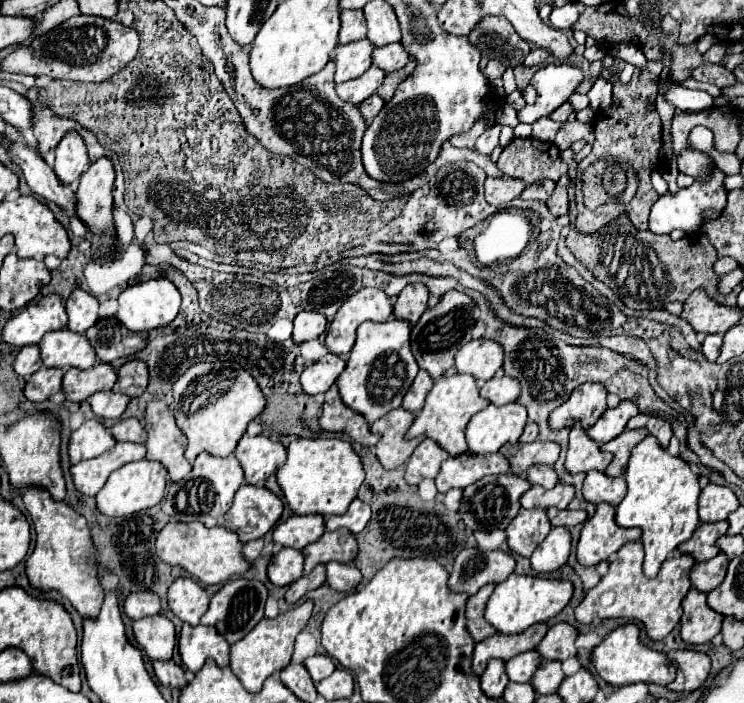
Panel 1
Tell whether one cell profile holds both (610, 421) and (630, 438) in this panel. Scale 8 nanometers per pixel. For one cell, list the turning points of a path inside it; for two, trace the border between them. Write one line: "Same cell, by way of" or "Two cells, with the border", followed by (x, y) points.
Two cells, with the border (600, 445), (606, 444), (608, 441), (613, 440), (613, 438), (619, 436), (619, 434), (621, 434), (621, 432), (624, 432), (626, 429)

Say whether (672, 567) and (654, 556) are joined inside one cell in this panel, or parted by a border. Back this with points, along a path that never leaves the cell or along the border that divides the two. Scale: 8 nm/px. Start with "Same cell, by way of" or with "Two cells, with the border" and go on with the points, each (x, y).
Two cells, with the border (641, 539), (644, 546), (643, 572), (649, 578), (656, 578), (663, 562), (677, 552)

